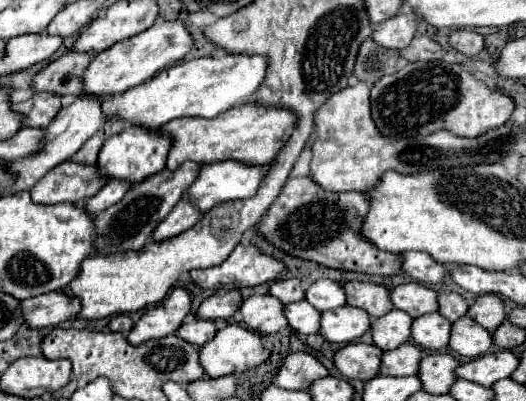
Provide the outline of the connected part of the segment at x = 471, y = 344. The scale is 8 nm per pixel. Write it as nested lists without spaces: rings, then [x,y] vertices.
[[[461,317],[451,325],[451,337],[449,337],[449,349],[463,355],[463,357],[477,357],[483,355],[493,345],[491,333],[471,321],[471,317]]]

